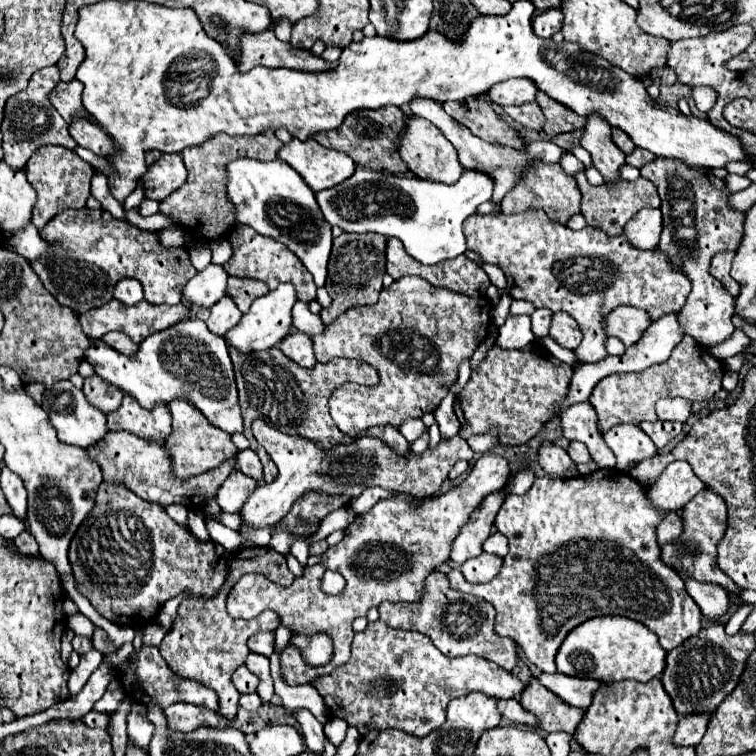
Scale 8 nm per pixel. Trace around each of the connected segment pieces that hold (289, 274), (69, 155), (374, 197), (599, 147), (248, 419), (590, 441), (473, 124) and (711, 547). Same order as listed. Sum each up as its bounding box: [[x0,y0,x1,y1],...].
[[224,225,316,301],[24,145,94,229],[316,167,494,265],[580,115,626,183],[230,347,378,481],[560,401,614,469],[442,99,526,149],[660,489,742,597]]

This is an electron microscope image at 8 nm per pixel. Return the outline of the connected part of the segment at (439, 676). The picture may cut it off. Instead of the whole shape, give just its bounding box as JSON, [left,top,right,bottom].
[312,621,524,737]

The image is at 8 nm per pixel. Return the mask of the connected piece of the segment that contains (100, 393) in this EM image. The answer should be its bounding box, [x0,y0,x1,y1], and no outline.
[82,375,124,413]

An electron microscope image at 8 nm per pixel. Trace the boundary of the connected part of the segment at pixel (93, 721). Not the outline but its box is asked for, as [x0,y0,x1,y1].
[82,711,108,729]

